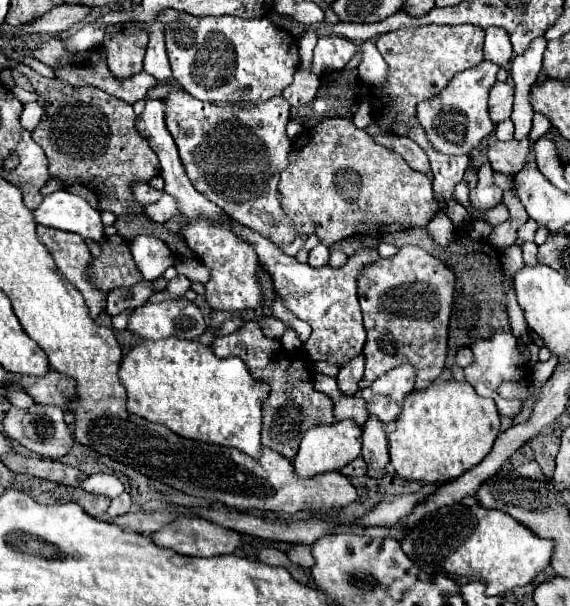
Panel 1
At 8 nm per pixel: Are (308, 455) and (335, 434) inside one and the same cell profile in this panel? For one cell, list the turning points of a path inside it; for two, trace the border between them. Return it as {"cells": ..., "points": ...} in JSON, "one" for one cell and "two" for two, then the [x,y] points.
{"cells":"one","points":[[317,441]]}

